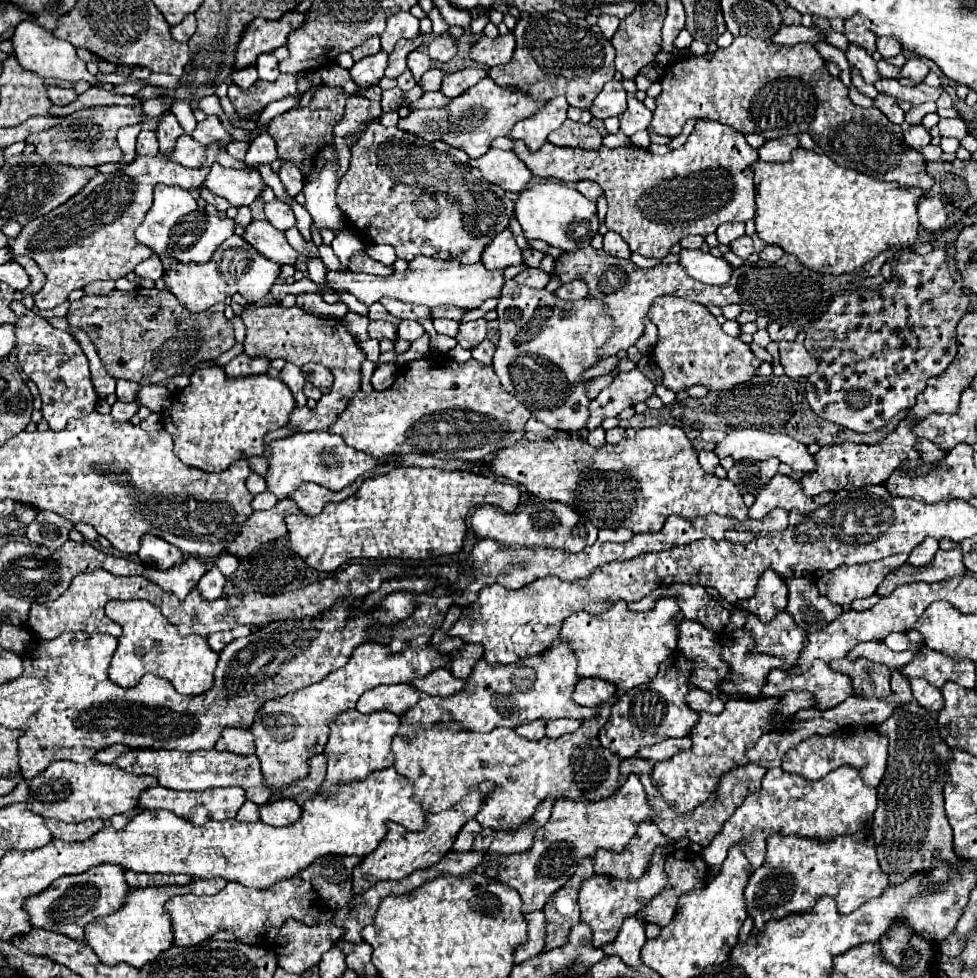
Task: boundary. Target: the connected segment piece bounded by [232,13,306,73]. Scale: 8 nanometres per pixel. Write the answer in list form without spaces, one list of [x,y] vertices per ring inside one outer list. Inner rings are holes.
[[[284,13],[278,21],[266,21],[266,19],[254,19],[242,33],[240,37],[240,43],[238,43],[238,49],[234,53],[234,69],[232,73],[236,73],[238,69],[244,69],[244,67],[252,67],[256,57],[260,53],[272,53],[276,47],[280,45],[286,45],[286,37],[290,31],[294,31],[296,27],[300,27],[304,23],[304,13]]]

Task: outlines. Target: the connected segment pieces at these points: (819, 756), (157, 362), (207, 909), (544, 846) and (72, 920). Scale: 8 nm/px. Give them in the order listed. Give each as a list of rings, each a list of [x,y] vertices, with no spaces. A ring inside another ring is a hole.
[[[848,727],[832,735],[812,735],[804,739],[782,757],[782,771],[816,781],[816,779],[826,777],[826,773],[848,765],[860,771],[860,777],[862,781],[866,781],[866,785],[876,787],[884,777],[886,761],[888,761],[888,739],[884,735],[878,735],[876,731],[874,733],[868,731],[866,735],[864,731],[860,731],[860,727]]]
[[[114,289],[104,297],[84,295],[70,303],[66,319],[90,337],[112,377],[150,385],[164,383],[174,375],[192,375],[198,365],[222,355],[236,343],[234,329],[224,317],[224,303],[202,313],[190,313],[170,291],[160,289]]]
[[[300,877],[284,879],[278,885],[270,889],[250,889],[246,885],[228,883],[218,895],[206,897],[206,895],[178,895],[172,897],[166,903],[166,911],[172,917],[174,927],[174,943],[176,945],[198,945],[200,941],[208,939],[216,931],[230,931],[240,941],[250,945],[268,945],[276,935],[278,929],[288,919],[308,919],[310,913],[316,913],[314,925],[318,923],[318,897],[314,899],[314,889],[308,881],[302,881]]]
[[[630,773],[626,783],[620,787],[620,791],[614,797],[602,799],[602,801],[568,801],[560,799],[554,809],[550,821],[538,829],[534,835],[532,849],[516,855],[508,855],[498,859],[496,871],[488,869],[486,873],[490,877],[498,877],[508,887],[516,889],[522,897],[522,913],[530,913],[536,909],[542,909],[546,901],[574,875],[574,867],[580,859],[592,857],[598,849],[608,851],[622,851],[628,841],[634,837],[638,825],[642,821],[652,821],[654,809],[648,803],[646,791],[638,779],[638,775]]]
[[[106,863],[106,865],[92,867],[90,871],[86,871],[82,875],[64,875],[64,877],[56,879],[54,885],[50,885],[46,891],[26,897],[24,909],[30,917],[32,927],[56,931],[56,933],[68,935],[70,939],[86,945],[84,927],[98,917],[106,917],[106,915],[118,911],[126,903],[128,891],[130,891],[130,887],[126,885],[124,869],[120,865]]]

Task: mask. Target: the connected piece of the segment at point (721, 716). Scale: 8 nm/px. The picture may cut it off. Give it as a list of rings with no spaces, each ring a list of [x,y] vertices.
[[[788,691],[784,697],[760,697],[756,701],[728,699],[728,707],[722,713],[700,713],[698,725],[694,725],[694,731],[690,731],[692,747],[688,751],[676,753],[672,759],[654,765],[654,785],[658,787],[666,803],[670,803],[678,813],[690,813],[694,807],[708,799],[722,773],[748,763],[746,749],[752,747],[760,739],[760,735],[770,729],[772,713],[790,717],[800,709],[810,707],[814,707],[814,697],[804,691]]]

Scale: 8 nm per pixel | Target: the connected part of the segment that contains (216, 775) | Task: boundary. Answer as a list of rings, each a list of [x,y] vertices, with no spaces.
[[[132,749],[126,755],[118,757],[116,763],[120,769],[134,775],[154,775],[162,787],[168,789],[188,789],[204,791],[210,787],[230,787],[238,785],[246,791],[246,797],[258,805],[270,803],[274,799],[272,789],[264,783],[260,761],[256,755],[236,755],[230,751],[154,751],[154,749]]]

